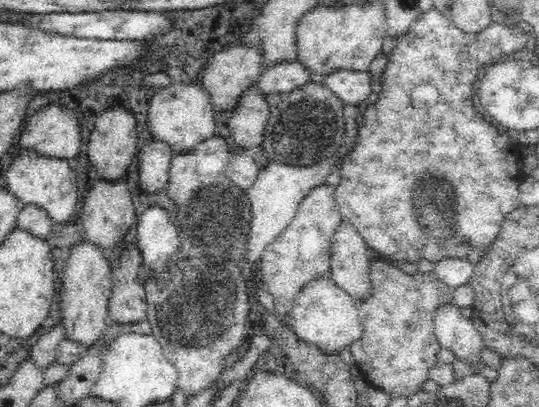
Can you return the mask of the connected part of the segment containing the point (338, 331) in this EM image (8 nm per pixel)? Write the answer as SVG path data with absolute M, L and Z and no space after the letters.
M320 277L310 281L296 296L294 305L280 321L298 337L298 339L314 344L324 355L339 354L346 346L360 340L363 335L363 322L358 316L357 305L352 297L328 277Z

